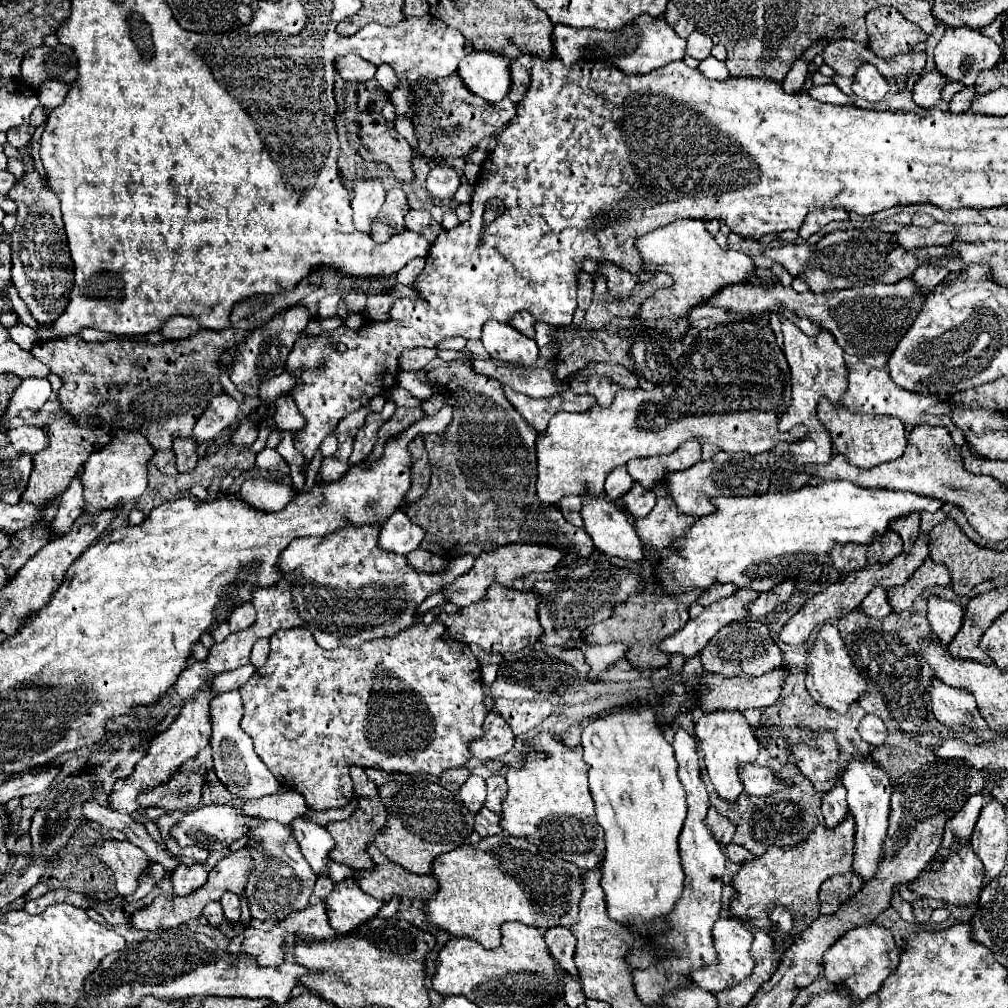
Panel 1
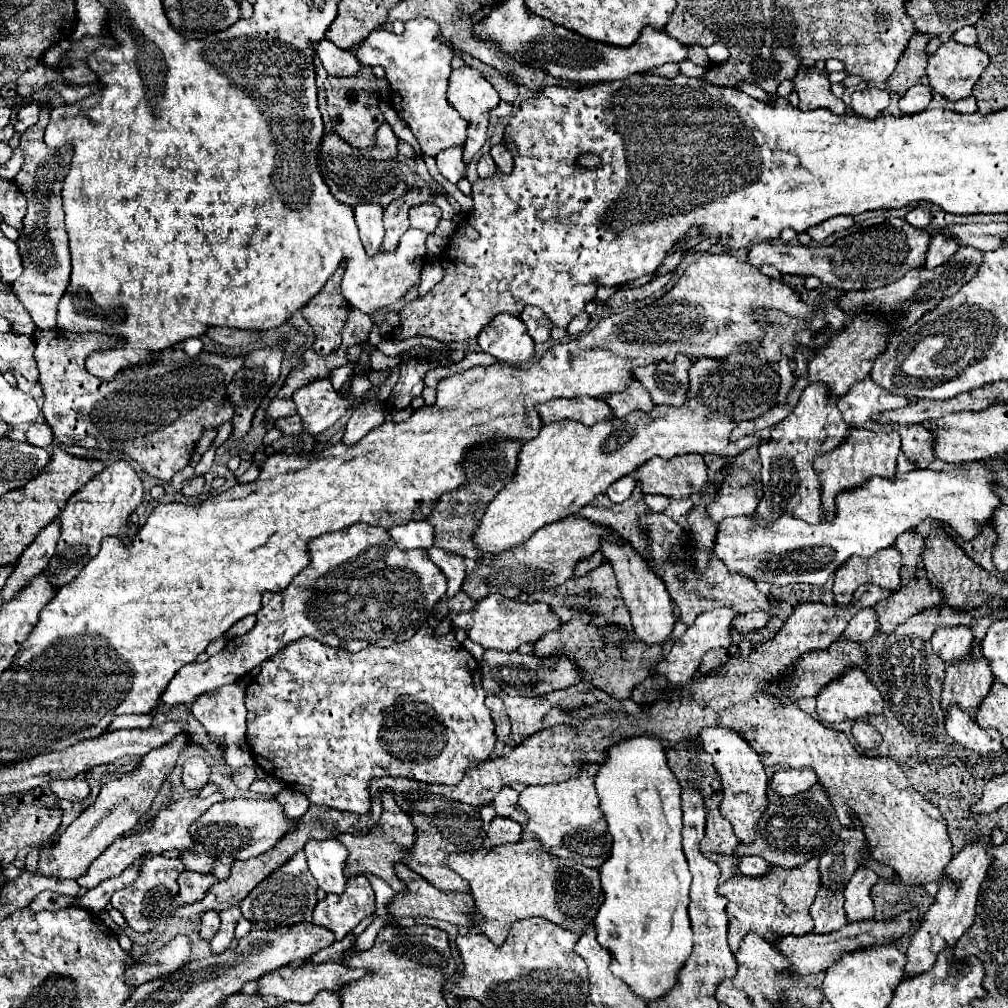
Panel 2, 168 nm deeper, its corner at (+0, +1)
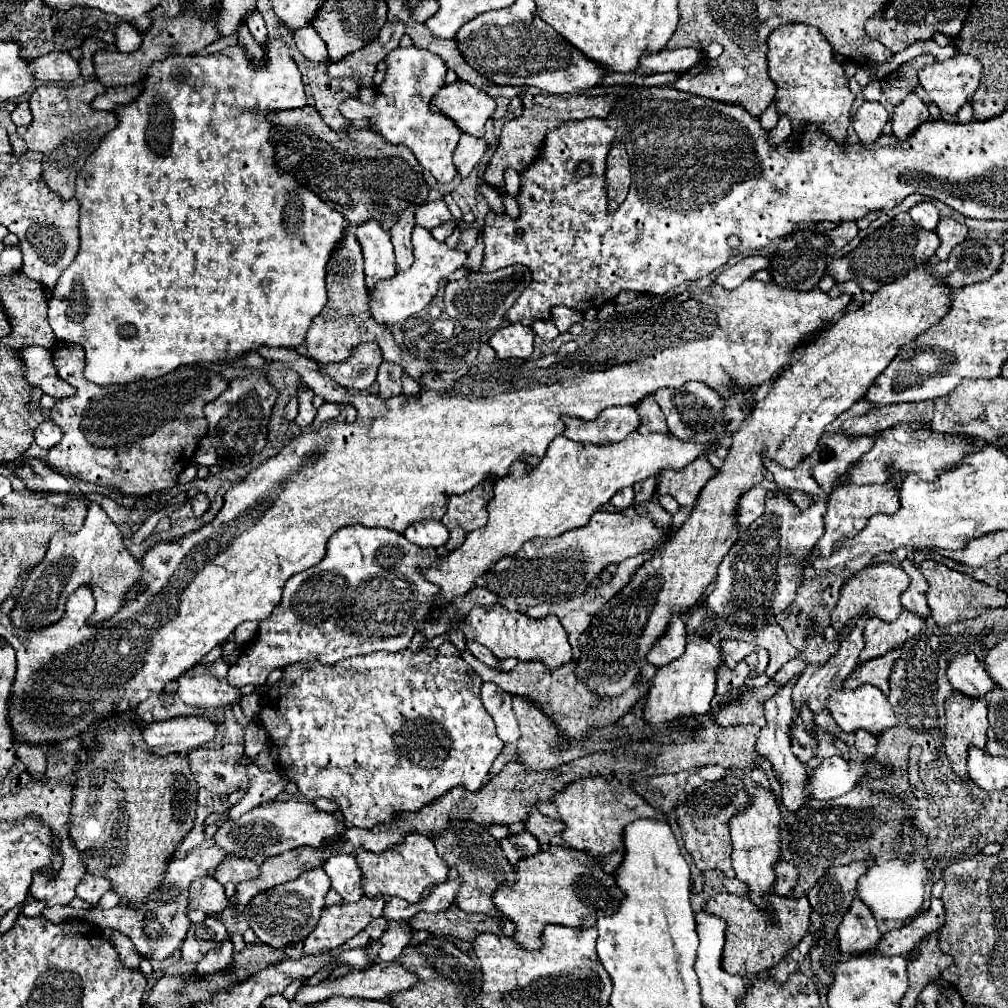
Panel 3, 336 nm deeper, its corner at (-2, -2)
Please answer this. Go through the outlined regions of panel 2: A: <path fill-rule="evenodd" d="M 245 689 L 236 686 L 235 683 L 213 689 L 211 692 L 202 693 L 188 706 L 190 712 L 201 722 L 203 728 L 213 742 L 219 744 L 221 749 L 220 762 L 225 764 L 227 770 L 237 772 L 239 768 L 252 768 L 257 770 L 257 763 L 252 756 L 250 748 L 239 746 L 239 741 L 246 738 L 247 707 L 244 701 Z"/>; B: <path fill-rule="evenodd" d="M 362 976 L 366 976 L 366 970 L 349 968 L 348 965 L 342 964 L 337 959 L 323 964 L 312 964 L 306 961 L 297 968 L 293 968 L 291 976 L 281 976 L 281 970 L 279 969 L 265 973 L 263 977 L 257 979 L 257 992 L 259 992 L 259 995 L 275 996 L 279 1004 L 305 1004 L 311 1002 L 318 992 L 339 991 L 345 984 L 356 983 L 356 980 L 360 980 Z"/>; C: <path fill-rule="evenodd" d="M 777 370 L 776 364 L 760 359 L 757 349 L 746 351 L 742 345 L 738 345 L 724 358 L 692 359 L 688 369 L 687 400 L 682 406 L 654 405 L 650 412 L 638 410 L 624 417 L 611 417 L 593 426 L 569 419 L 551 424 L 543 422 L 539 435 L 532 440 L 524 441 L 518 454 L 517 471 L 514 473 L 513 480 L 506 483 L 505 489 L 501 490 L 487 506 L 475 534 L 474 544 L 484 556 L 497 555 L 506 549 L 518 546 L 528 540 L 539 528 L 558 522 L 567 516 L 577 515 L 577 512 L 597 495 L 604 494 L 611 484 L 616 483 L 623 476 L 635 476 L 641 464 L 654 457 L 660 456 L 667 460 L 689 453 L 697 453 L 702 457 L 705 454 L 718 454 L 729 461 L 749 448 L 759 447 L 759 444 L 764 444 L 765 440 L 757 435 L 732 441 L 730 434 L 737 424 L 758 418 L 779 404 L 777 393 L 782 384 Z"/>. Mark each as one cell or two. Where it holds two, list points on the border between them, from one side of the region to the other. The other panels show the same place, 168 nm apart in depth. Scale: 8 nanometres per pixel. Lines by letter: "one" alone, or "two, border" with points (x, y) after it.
A: one
B: one
C: one

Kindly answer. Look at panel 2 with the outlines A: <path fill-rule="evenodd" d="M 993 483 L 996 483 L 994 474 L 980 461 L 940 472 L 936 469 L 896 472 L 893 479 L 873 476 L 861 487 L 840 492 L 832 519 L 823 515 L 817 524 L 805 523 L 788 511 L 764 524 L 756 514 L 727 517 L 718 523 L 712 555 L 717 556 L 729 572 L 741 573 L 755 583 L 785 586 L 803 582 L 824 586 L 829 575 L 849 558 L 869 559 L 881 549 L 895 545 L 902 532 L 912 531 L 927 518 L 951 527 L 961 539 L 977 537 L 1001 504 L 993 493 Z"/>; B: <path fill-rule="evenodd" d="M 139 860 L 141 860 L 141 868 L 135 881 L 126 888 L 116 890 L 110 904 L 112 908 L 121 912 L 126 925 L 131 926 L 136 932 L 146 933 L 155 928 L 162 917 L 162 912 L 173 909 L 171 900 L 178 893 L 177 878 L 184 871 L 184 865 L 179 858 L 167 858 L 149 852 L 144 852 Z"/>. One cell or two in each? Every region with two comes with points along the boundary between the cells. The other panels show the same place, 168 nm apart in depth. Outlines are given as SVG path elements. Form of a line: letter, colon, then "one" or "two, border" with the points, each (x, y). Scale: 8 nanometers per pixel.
A: one
B: one

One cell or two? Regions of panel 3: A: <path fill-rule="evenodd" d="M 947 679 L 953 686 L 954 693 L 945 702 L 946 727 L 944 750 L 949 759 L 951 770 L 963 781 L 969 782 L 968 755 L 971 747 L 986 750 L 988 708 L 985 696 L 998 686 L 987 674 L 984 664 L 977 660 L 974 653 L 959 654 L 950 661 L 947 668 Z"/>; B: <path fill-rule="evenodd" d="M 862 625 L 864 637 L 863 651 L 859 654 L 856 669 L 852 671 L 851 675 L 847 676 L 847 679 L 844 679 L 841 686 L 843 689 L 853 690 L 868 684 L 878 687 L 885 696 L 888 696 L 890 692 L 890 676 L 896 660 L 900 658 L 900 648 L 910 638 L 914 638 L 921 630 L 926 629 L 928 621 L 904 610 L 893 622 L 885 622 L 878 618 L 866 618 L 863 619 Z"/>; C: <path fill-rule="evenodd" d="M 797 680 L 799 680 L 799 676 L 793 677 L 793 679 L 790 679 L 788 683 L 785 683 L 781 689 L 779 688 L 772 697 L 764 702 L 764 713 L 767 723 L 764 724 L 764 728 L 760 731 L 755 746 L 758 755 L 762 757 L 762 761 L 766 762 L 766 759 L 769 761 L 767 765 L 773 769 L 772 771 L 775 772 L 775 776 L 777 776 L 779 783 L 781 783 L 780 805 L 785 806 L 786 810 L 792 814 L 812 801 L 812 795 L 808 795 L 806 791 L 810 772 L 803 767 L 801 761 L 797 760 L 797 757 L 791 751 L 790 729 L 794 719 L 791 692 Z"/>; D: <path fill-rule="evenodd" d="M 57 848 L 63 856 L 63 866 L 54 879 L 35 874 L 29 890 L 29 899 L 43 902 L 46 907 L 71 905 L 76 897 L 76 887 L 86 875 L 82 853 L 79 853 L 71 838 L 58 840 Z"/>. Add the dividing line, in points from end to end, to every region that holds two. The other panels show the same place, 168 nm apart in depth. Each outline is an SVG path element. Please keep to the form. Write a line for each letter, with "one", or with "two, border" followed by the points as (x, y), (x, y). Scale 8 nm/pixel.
A: two, border (954, 691), (957, 690), (968, 698), (983, 699)
B: two, border (899, 648), (888, 650), (884, 654), (856, 666)
C: one
D: one

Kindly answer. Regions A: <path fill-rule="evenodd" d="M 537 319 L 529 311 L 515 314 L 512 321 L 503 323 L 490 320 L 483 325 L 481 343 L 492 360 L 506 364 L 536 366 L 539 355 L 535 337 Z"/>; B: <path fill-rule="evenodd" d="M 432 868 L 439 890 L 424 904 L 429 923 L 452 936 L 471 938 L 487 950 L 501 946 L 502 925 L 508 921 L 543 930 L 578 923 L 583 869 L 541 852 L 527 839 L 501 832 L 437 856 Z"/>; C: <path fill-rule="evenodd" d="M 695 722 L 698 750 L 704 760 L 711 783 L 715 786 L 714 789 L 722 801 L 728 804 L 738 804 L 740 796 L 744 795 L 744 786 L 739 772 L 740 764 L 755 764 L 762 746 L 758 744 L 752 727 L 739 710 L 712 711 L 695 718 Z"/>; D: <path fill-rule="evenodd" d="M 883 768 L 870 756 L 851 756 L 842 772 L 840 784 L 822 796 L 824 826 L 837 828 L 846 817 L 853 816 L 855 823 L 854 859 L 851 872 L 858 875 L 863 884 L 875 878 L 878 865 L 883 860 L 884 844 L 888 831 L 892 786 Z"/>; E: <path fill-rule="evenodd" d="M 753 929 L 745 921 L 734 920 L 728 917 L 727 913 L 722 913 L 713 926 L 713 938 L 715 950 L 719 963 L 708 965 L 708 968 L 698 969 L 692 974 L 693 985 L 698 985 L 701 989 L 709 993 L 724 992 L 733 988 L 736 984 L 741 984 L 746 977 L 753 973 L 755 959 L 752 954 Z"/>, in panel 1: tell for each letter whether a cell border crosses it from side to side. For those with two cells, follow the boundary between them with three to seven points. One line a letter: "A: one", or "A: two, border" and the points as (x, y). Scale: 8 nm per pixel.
A: two, border (509, 323), (521, 332), (533, 339)
B: one
C: one
D: two, border (840, 784), (845, 789), (845, 798), (850, 813)
E: one

